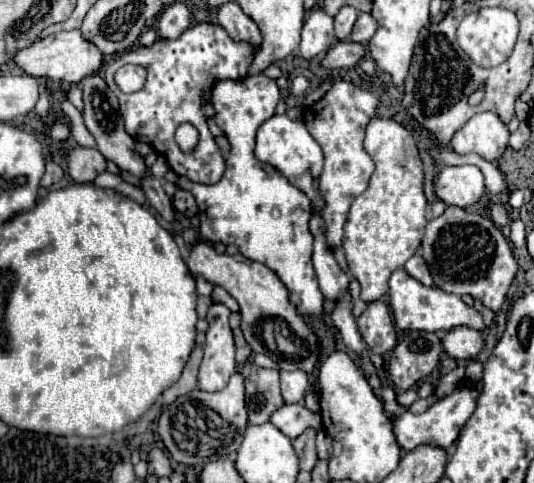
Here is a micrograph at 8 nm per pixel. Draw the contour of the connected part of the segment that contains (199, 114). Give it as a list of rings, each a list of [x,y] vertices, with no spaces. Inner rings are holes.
[[[204,21],[186,29],[178,39],[156,39],[150,47],[138,47],[124,53],[106,67],[106,83],[120,101],[126,131],[136,141],[154,147],[154,151],[166,159],[168,167],[176,175],[184,175],[196,183],[216,183],[226,165],[214,135],[208,129],[208,119],[214,117],[212,101],[204,103],[202,95],[204,91],[212,91],[216,81],[244,81],[254,55],[256,47],[252,43],[238,43],[226,35],[224,27]],[[126,63],[136,63],[146,69],[146,85],[130,95],[122,93],[114,83],[116,69]],[[182,121],[192,123],[200,133],[200,141],[192,153],[182,153],[174,143],[174,131]]]

